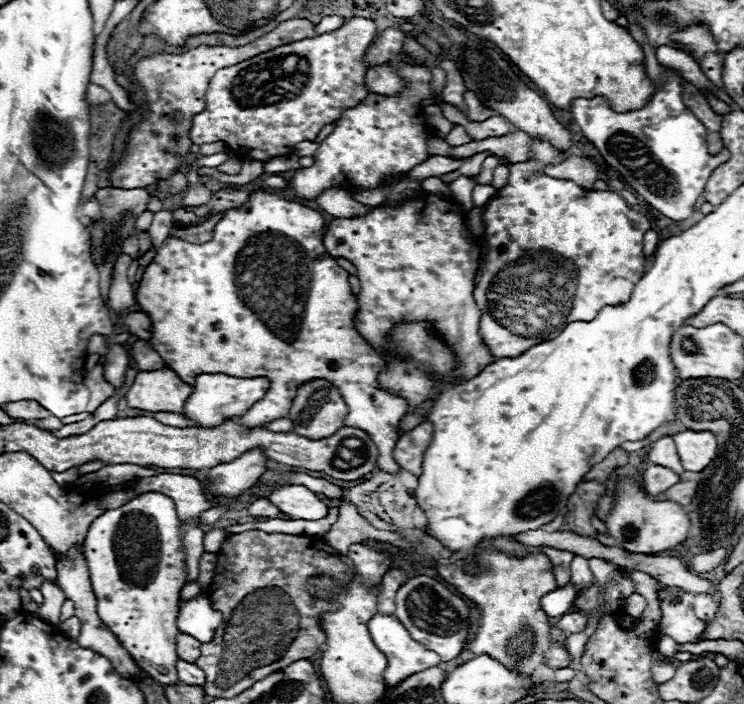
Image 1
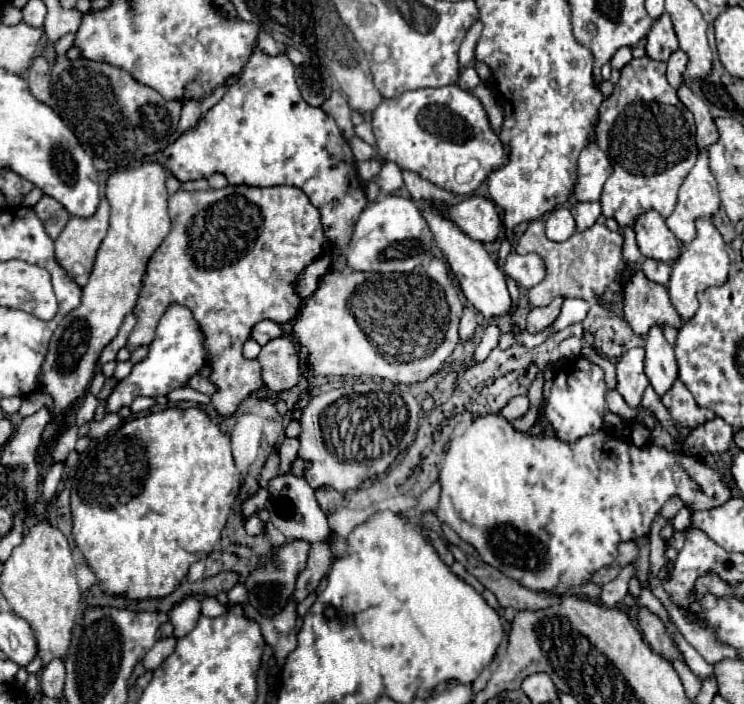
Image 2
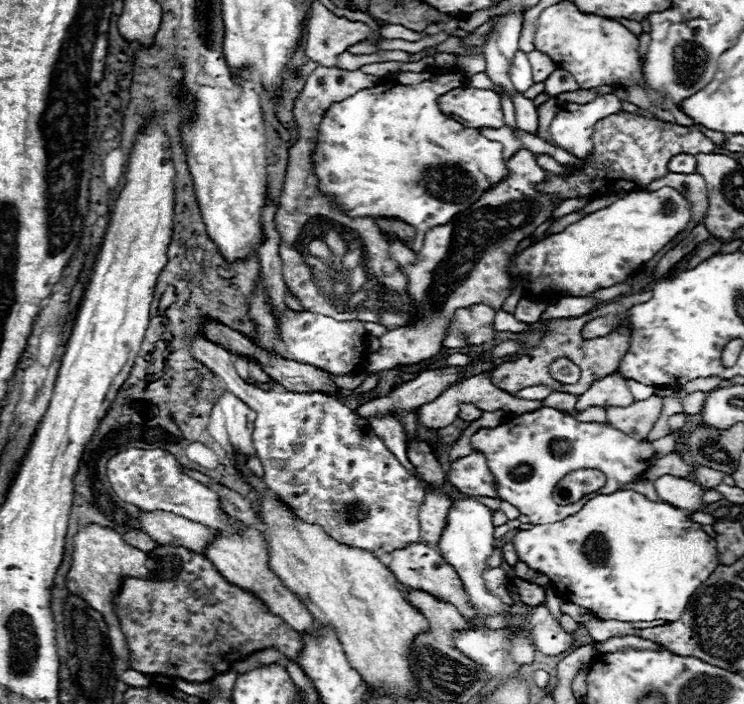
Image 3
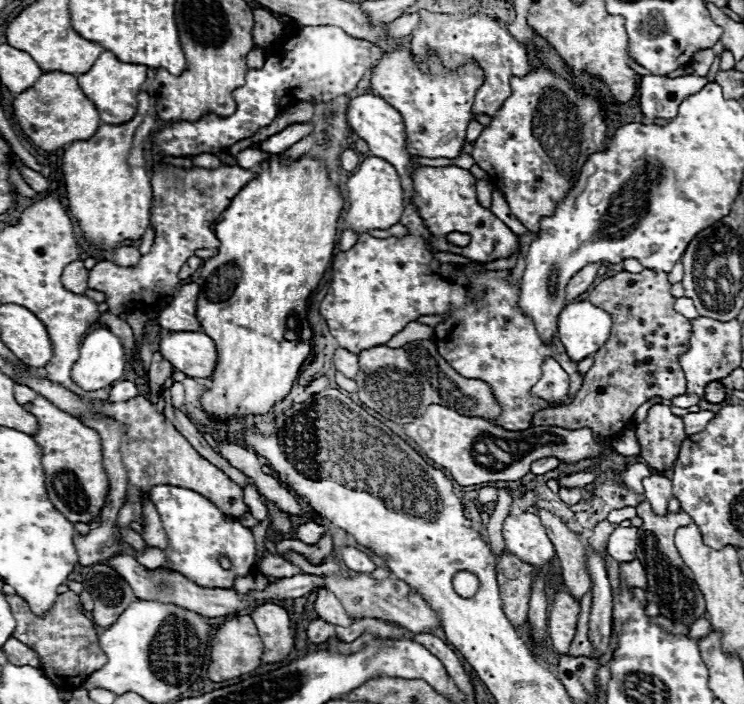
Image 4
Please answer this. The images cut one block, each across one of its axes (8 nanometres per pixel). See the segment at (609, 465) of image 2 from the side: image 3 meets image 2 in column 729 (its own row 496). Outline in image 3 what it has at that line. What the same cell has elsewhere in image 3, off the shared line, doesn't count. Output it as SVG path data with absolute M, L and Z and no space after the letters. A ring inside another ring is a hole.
M472 452L458 458L448 470L448 480L466 496L488 496L500 498L496 494L496 480L490 472L482 452Z

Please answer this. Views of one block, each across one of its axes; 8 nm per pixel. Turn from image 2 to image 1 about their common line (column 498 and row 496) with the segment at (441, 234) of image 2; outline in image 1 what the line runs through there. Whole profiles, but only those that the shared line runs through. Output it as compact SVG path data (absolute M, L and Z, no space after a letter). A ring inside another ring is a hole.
M282 486L268 496L270 502L294 520L322 520L330 508L306 486Z

